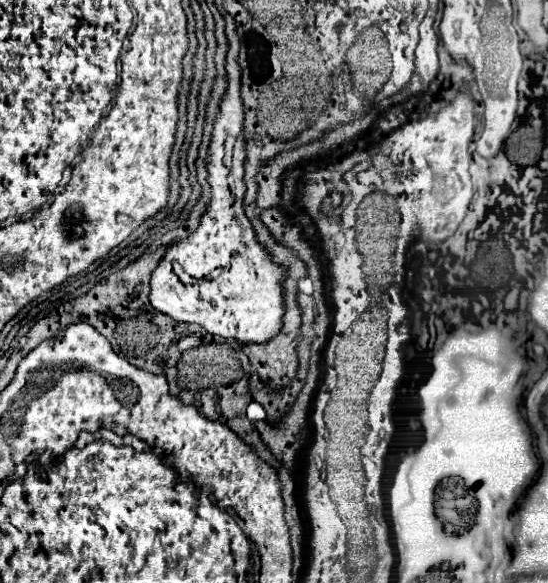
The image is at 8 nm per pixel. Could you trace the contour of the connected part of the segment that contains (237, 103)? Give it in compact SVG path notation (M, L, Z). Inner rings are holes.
M226 16L226 22L232 30L232 40L228 40L228 52L226 52L226 94L220 100L218 114L214 118L214 130L210 136L210 146L208 146L208 156L206 156L206 172L208 172L208 184L212 188L212 198L206 206L206 212L202 214L198 226L180 242L172 244L164 258L158 262L156 270L152 272L150 278L150 304L162 312L168 314L170 318L178 322L194 322L204 326L210 334L214 336L224 336L224 338L234 338L236 342L254 342L262 344L268 338L272 338L280 326L282 326L282 292L280 292L280 280L284 272L274 266L268 258L268 252L258 246L254 240L254 232L250 222L244 216L242 210L242 196L246 192L246 186L242 182L244 176L244 136L240 134L242 130L242 100L238 98L238 52L240 42L236 40L236 24L232 16ZM172 260L178 260L184 270L194 276L198 282L196 284L182 284L178 276L172 272Z

